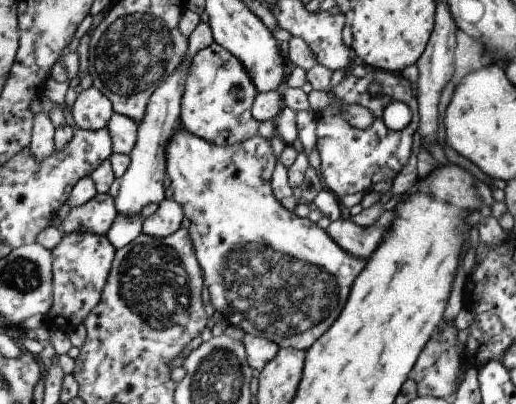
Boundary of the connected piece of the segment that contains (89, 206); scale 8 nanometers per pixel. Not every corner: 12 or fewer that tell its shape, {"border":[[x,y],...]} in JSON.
{"border":[[95,194],[71,208],[63,235],[105,236],[117,214],[114,197]]}

